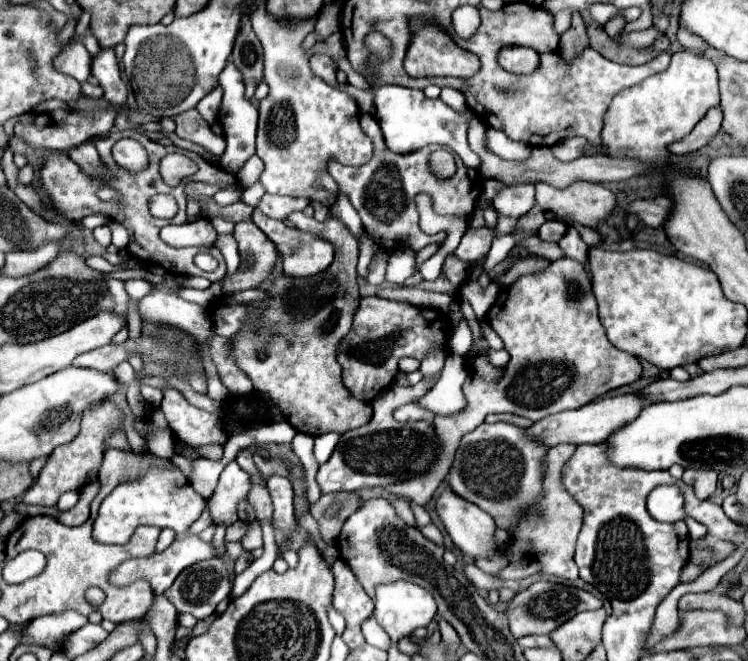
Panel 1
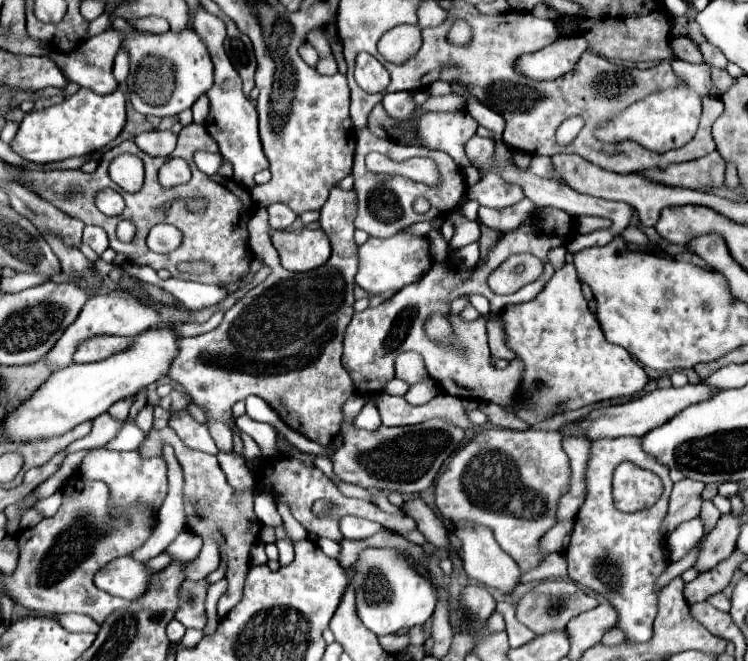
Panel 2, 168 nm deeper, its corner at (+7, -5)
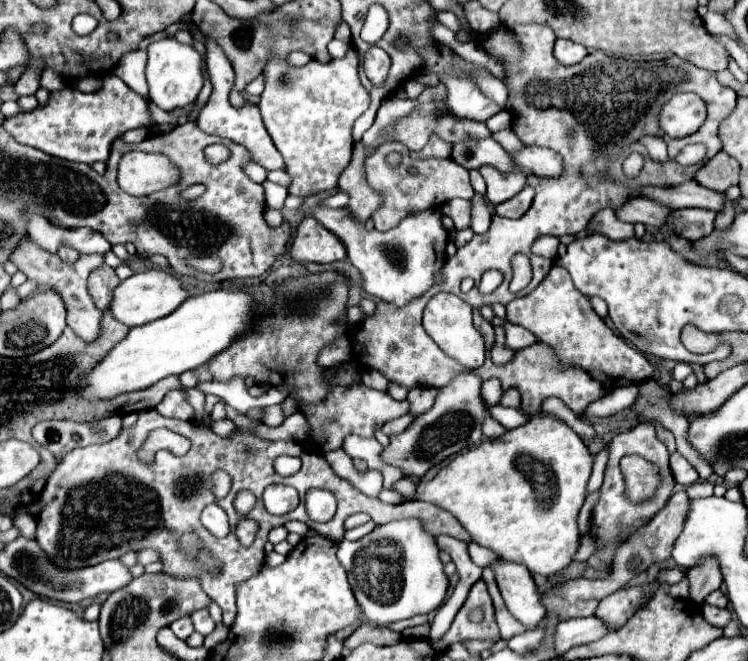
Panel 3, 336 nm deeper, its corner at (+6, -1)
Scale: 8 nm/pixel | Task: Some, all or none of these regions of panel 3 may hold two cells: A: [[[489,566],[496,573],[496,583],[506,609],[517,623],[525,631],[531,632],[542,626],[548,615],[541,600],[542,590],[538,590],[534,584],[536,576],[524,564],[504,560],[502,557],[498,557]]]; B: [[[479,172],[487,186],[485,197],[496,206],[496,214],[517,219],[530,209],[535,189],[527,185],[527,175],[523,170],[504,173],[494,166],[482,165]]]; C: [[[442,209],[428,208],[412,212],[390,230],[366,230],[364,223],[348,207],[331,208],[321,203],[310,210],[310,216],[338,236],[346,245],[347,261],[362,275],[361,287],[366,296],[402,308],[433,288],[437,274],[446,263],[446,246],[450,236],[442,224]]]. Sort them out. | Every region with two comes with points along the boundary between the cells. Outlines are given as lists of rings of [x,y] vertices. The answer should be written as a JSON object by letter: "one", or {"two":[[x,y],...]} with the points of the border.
{"A":"one","B":{"two":[[526,184],[515,195],[496,206]]},"C":"one"}

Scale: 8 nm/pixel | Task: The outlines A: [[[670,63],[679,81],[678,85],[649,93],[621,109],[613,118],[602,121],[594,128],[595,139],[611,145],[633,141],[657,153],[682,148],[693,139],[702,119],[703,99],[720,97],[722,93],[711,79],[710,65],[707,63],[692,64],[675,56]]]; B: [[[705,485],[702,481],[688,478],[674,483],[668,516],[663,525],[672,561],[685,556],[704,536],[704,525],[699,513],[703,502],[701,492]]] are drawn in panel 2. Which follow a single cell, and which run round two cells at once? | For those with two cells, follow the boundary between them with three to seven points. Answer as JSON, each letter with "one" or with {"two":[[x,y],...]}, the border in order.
{"A":"one","B":{"two":[[698,517],[693,517],[679,523],[666,535]]}}

